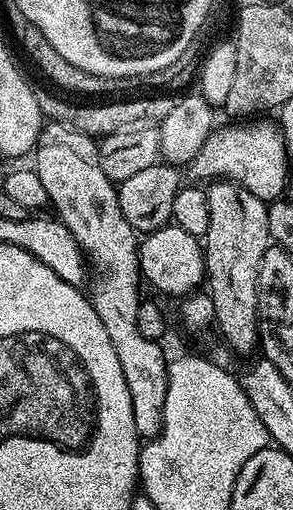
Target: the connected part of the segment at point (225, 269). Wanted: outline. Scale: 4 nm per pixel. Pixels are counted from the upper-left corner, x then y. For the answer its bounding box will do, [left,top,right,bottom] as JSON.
[204,180,272,355]

